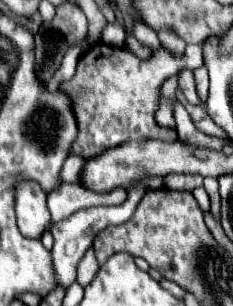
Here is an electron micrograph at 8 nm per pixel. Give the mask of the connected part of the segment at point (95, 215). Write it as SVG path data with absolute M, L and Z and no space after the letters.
M138 179L138 181L134 181L126 191L128 191L128 199L126 199L126 203L120 205L120 207L90 207L90 209L82 209L82 211L70 215L68 219L64 219L64 221L60 221L58 225L52 227L52 235L54 235L52 263L54 263L54 275L58 277L58 285L70 287L70 285L76 281L76 265L78 265L78 261L82 259L84 251L92 245L94 235L96 235L98 231L102 231L104 227L108 227L108 225L126 223L126 221L132 217L134 207L138 205L138 201L144 197L146 187L142 185L142 179Z

